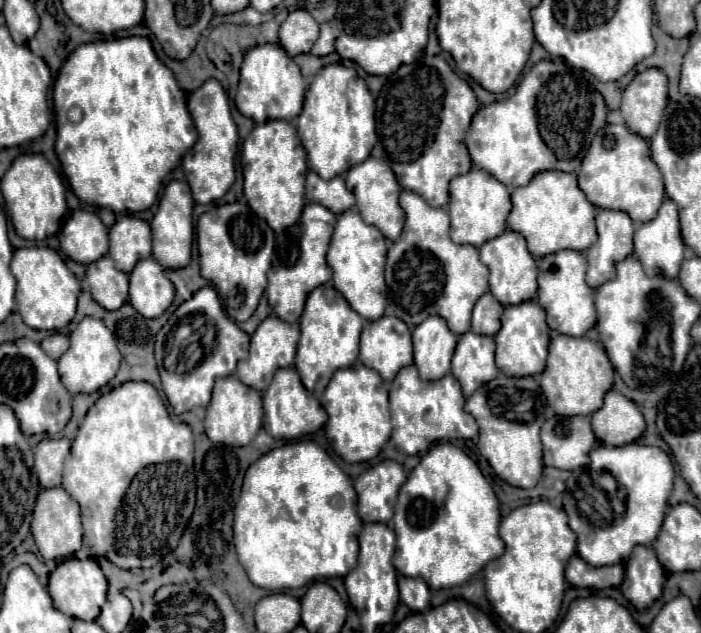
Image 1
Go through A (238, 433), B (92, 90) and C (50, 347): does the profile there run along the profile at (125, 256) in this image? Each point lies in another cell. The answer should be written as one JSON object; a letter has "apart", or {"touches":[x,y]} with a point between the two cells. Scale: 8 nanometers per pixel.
{"A":"apart","B":{"touches":[125,214]},"C":"apart"}

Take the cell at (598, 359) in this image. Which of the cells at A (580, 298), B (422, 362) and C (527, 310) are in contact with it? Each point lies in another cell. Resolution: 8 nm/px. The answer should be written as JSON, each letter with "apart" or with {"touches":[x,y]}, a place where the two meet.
{"A":{"touches":[569,335]},"B":"apart","C":{"touches":[547,355]}}

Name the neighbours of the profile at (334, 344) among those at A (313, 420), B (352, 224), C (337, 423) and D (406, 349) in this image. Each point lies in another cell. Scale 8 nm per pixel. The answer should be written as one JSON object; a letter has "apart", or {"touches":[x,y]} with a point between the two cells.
{"A":{"touches":[303,383]},"B":{"touches":[348,302]},"C":{"touches":[333,373]},"D":{"touches":[359,341]}}

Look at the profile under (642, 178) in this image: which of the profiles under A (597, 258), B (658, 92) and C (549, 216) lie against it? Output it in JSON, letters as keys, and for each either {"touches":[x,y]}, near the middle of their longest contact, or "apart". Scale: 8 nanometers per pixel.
{"A":{"touches":[620,211]},"B":{"touches":[633,131]},"C":{"touches":[584,193]}}

